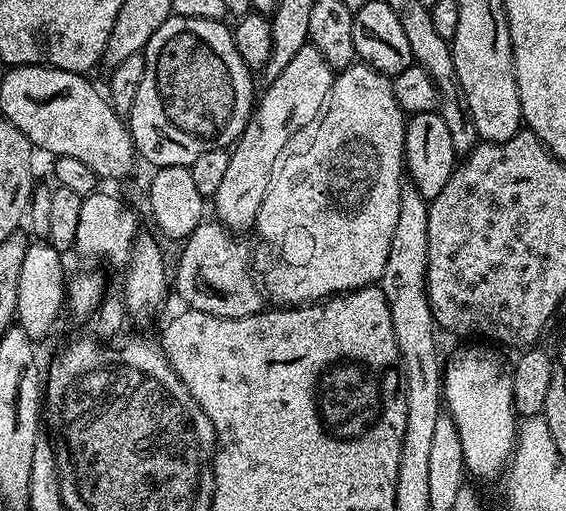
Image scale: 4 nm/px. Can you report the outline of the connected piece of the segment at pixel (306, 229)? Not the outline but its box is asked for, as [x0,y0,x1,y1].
[255,61,406,305]

